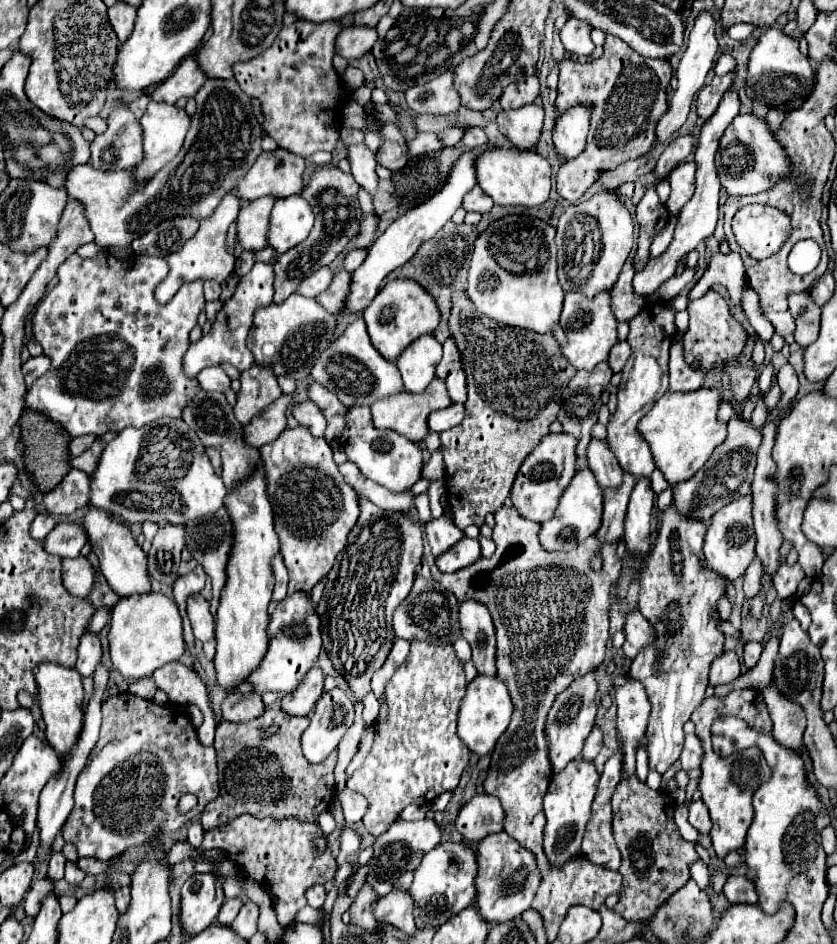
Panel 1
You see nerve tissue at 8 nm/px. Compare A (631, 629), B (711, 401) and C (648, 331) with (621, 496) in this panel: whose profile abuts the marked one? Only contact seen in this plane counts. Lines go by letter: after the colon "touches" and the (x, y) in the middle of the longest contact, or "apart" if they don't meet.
A: apart
B: apart
C: touches (631, 474)

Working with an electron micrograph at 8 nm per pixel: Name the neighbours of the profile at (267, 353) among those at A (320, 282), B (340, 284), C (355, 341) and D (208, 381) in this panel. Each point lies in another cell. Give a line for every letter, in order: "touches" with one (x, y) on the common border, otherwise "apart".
A: touches (305, 295)
B: touches (324, 307)
C: touches (319, 357)
D: apart

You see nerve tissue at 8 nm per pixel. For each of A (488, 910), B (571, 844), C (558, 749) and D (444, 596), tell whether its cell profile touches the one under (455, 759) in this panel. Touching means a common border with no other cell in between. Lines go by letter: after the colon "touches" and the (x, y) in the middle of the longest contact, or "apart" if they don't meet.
A: apart
B: apart
C: apart
D: touches (431, 641)

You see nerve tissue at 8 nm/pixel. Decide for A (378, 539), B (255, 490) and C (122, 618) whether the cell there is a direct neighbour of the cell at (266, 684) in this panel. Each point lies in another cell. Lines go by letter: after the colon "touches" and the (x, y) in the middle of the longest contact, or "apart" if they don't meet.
A: touches (319, 626)
B: touches (264, 652)
C: apart

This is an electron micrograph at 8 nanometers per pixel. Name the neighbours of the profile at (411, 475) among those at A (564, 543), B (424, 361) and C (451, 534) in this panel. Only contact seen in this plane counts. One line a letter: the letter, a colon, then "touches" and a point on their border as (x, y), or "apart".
A: apart
B: apart
C: apart

